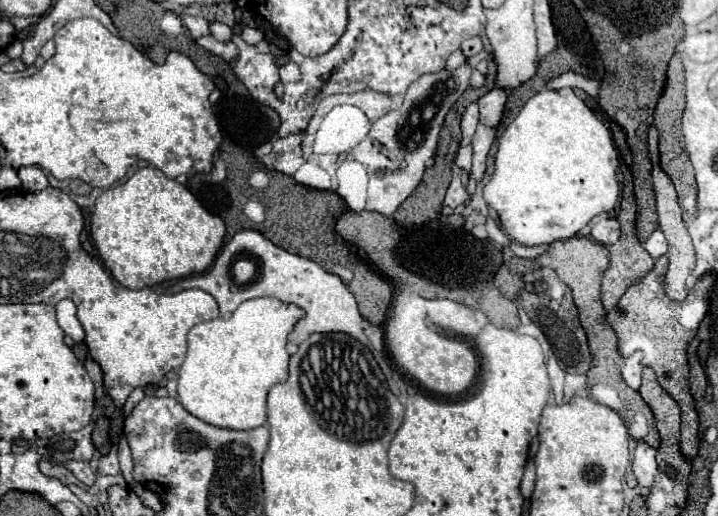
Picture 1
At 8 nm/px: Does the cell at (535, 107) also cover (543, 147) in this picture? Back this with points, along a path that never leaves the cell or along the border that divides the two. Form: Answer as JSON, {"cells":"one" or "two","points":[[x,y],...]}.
{"cells":"one","points":[[539,138]]}

